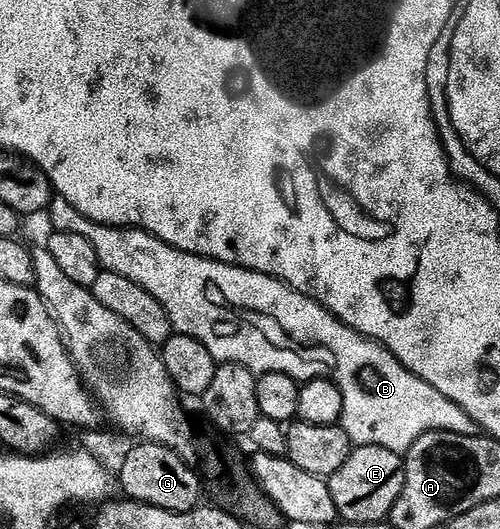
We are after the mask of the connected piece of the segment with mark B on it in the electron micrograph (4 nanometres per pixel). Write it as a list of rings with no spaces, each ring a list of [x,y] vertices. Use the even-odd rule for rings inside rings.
[[[59,195],[52,198],[51,213],[51,228],[55,232],[82,235],[82,239],[88,240],[90,247],[94,247],[101,270],[126,275],[126,279],[150,291],[150,295],[154,295],[154,299],[162,303],[166,315],[172,320],[173,330],[198,339],[202,347],[206,347],[206,351],[214,355],[217,363],[241,365],[257,375],[290,375],[301,383],[317,379],[333,381],[342,391],[342,415],[339,424],[352,440],[353,446],[386,447],[386,451],[404,455],[414,442],[427,433],[477,436],[476,421],[470,419],[450,399],[446,399],[446,395],[434,391],[430,383],[415,377],[391,351],[375,341],[361,337],[349,325],[343,325],[328,309],[296,289],[291,289],[283,281],[276,281],[249,269],[240,269],[237,265],[211,261],[208,257],[197,257],[195,253],[175,249],[173,245],[159,241],[143,229],[99,225],[97,221],[89,221],[82,216],[67,199]]]

